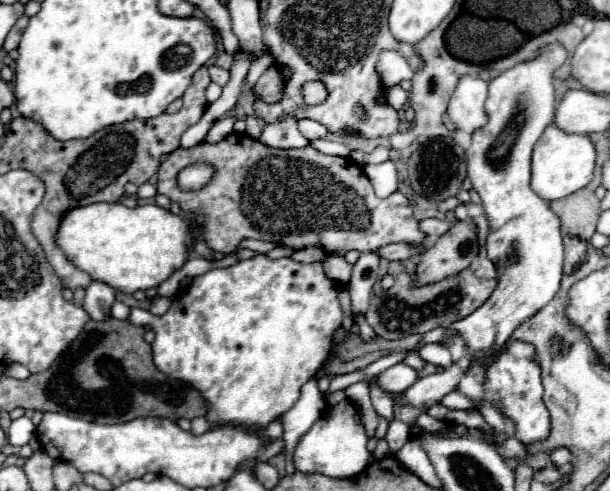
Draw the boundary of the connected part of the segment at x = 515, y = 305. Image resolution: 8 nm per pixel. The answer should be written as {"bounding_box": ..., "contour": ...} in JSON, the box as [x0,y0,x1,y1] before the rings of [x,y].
{"bounding_box":[449,43,567,359],"contour":[[[547,43],[535,59],[521,61],[491,79],[485,101],[489,123],[473,133],[473,143],[467,151],[467,175],[483,201],[491,225],[487,255],[499,271],[499,285],[485,305],[449,327],[467,341],[471,355],[477,359],[499,353],[515,327],[541,311],[559,291],[563,267],[559,217],[549,209],[547,201],[531,191],[529,177],[533,145],[543,129],[553,123],[553,75],[565,59],[567,51],[561,43]]]}

